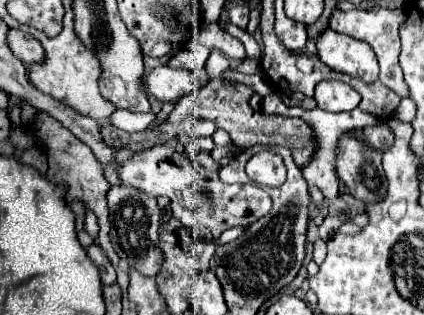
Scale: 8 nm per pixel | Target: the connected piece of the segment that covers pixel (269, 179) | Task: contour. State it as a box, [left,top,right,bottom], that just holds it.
[245,150,286,187]

